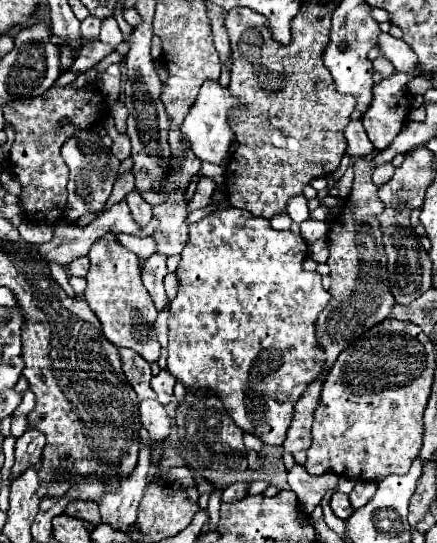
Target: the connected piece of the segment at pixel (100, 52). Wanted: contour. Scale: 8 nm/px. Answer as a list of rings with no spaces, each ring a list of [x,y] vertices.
[[[97,41],[95,45],[83,45],[81,55],[71,65],[71,71],[87,71],[93,65],[97,65],[103,57],[107,57],[111,51],[115,51],[115,49],[111,45],[101,43],[101,41]]]

